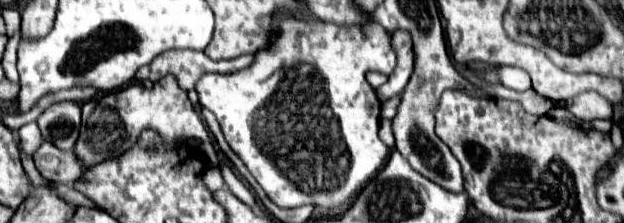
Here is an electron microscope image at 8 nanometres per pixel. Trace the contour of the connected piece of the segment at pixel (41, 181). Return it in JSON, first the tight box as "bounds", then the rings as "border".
{"bounds":[19,146,55,188],"border":[[[19,146],[20,151],[20,159],[23,165],[23,168],[30,179],[32,185],[34,187],[38,187],[41,185],[49,185],[50,187],[54,188],[55,185],[47,180],[45,180],[39,171],[37,170],[33,160],[31,157],[27,156],[23,153],[21,146]]]}

